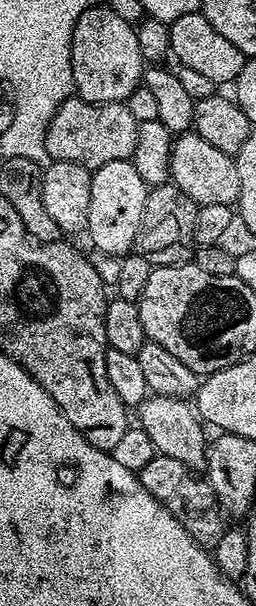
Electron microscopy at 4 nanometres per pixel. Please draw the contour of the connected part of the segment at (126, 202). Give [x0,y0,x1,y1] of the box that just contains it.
[86,161,149,255]

